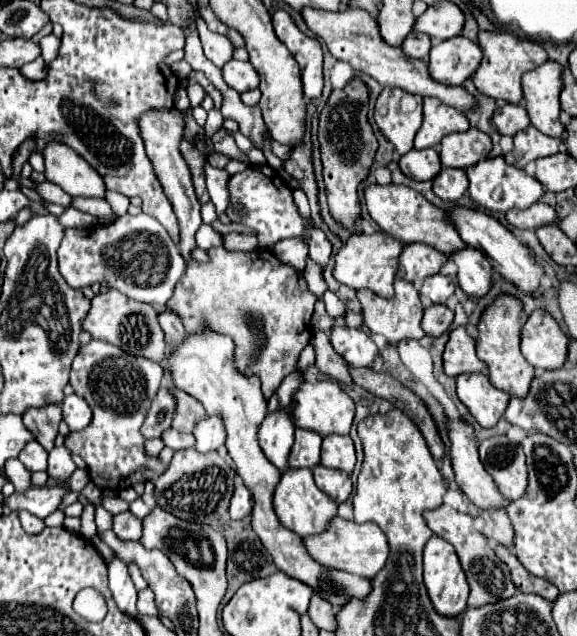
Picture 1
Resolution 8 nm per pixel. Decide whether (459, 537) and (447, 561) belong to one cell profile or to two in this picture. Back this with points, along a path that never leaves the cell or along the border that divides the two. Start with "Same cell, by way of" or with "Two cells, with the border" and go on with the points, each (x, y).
Two cells, with the border (433, 535), (437, 535), (450, 542), (450, 545), (453, 545), (459, 557), (463, 572), (470, 586), (467, 608)

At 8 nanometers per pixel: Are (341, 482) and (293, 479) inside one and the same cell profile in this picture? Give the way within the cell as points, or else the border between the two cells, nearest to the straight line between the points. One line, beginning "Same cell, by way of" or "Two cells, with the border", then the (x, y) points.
Two cells, with the border (312, 469), (317, 488), (319, 488), (321, 492), (328, 494), (329, 498), (332, 498), (333, 502), (336, 502), (338, 505)

